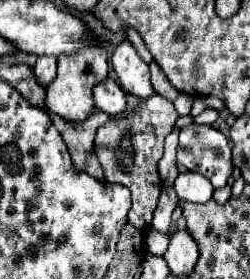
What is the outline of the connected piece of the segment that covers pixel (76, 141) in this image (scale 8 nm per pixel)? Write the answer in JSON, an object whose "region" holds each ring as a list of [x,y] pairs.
{"region":[[[95,109],[87,119],[77,121],[77,123],[67,121],[67,119],[51,113],[51,111],[49,111],[49,117],[51,117],[53,125],[59,129],[63,141],[67,143],[67,147],[71,151],[73,165],[79,171],[85,171],[91,177],[101,181],[103,173],[101,173],[101,165],[99,165],[95,151],[93,151],[93,137],[95,137],[95,131],[109,119],[109,115]]]}

